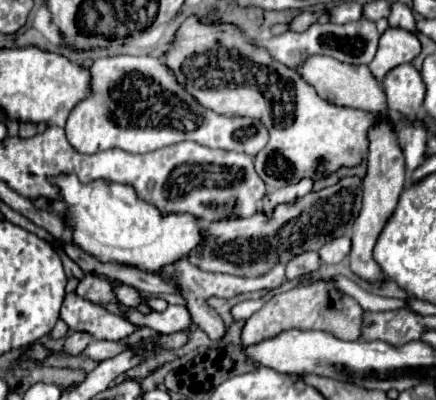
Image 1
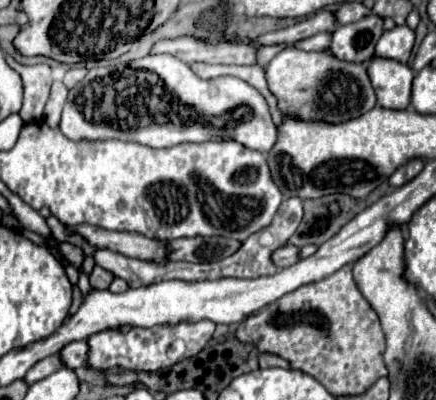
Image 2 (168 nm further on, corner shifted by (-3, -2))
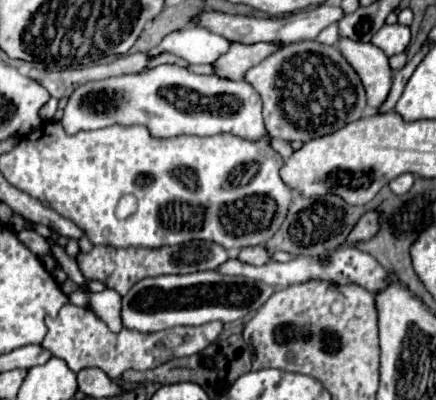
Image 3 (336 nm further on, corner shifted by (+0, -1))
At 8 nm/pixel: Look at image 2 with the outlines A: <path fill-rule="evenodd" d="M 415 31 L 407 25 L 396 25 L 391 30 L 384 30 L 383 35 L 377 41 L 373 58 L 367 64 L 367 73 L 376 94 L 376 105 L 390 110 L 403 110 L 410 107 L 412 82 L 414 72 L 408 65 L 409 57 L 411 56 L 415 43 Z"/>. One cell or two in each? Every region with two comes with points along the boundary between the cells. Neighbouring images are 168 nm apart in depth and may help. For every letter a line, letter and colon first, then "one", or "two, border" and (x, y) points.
A: two, border (373, 55), (397, 59), (407, 63)

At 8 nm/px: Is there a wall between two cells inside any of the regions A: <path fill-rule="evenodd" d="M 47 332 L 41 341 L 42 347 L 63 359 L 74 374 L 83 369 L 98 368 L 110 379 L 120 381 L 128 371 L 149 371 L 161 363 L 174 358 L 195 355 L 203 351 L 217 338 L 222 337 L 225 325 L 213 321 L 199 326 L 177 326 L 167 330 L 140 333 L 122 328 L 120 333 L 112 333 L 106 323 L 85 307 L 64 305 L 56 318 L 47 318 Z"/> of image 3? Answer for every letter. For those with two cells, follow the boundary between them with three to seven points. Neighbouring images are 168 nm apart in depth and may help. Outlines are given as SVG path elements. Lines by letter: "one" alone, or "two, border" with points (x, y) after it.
A: one

